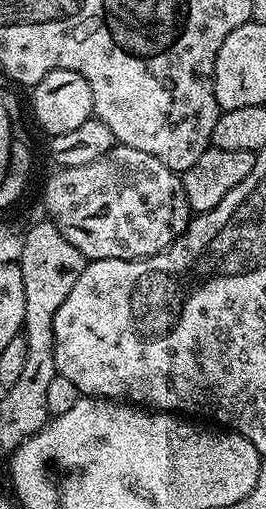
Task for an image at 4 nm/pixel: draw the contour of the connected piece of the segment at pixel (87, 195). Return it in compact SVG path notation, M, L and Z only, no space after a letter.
M114 144L107 155L83 167L58 168L45 181L48 220L89 261L150 257L181 237L191 220L183 183L155 155Z

